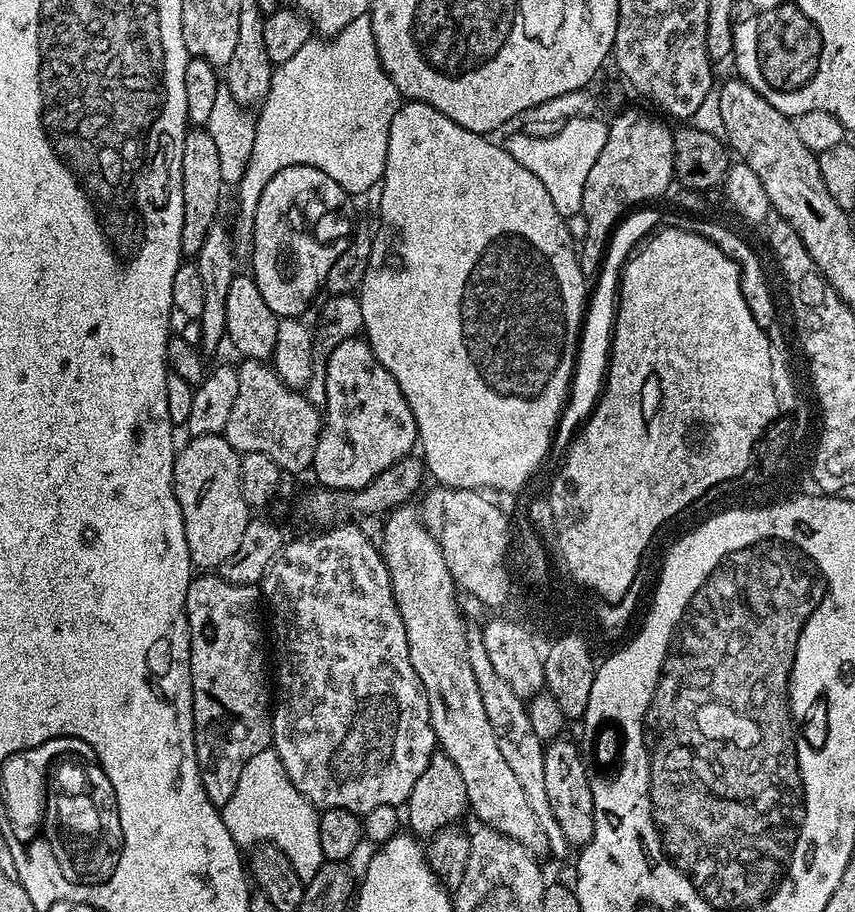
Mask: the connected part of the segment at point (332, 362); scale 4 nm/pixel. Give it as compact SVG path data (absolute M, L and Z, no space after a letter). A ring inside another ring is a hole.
M355 338L334 347L327 356L325 366L325 404L322 407L322 427L318 446L314 450L311 475L316 475L316 484L326 488L337 488L353 492L365 488L371 480L378 478L390 466L404 459L417 443L416 419L390 370L378 362L367 339Z

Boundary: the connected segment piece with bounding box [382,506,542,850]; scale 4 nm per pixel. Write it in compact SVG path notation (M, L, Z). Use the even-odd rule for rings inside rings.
M401 506L387 513L384 524L384 544L382 555L388 567L394 602L398 606L398 614L406 626L406 642L410 646L410 662L414 662L414 670L424 684L424 693L428 699L430 722L436 735L439 751L445 752L458 766L462 778L466 782L466 794L471 815L480 819L481 825L498 830L502 834L525 844L530 850L541 843L538 818L534 818L534 810L530 810L530 802L526 802L526 794L518 778L510 770L510 765L502 758L502 750L498 750L498 738L494 734L494 726L490 726L490 718L486 718L486 706L482 706L482 694L478 690L478 681L474 678L474 670L468 657L469 629L464 628L464 616L460 613L460 604L456 601L458 589L452 580L450 570L446 566L446 558L442 558L442 550L438 542L424 525L423 519L415 507Z

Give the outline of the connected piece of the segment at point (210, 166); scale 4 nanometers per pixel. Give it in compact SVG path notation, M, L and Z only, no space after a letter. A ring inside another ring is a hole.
M196 126L185 131L182 142L182 246L180 255L195 258L210 234L210 226L217 223L220 212L220 195L226 191L222 178L222 161L214 138L203 127Z

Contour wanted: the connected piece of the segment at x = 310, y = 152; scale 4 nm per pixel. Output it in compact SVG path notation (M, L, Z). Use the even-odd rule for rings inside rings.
M371 15L362 18L354 18L354 22L350 22L350 26L346 26L344 30L339 32L337 36L331 38L309 38L306 46L302 46L302 50L298 50L298 54L294 54L294 58L290 58L290 62L275 65L272 81L270 82L270 90L268 97L264 99L264 103L259 105L258 112L260 116L255 117L256 133L254 134L254 150L250 150L250 162L246 162L246 174L242 174L238 185L240 191L240 225L234 228L234 239L232 241L232 249L236 251L237 261L248 262L252 258L252 231L254 230L254 214L258 210L258 198L262 198L262 190L266 190L266 184L274 178L274 174L278 174L282 170L286 170L290 166L314 166L318 170L322 170L322 174L330 174L330 178L334 178L334 182L338 182L338 186L342 186L349 194L356 192L368 192L377 187L384 179L384 171L386 170L386 150L388 149L387 135L380 136L348 136L352 132L352 128L372 128L380 119L385 125L394 122L394 112L399 110L402 103L402 97L398 89L394 86L394 82L386 74L386 70L380 61L378 54L378 46L374 42L374 26L372 25ZM384 104L388 107L383 112Z

